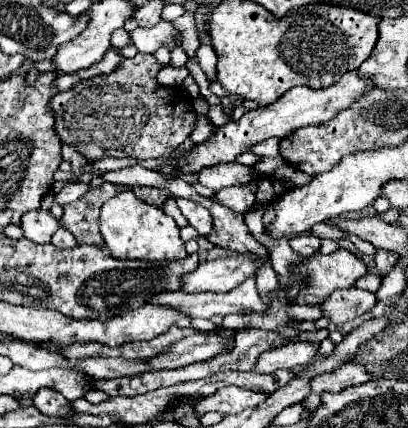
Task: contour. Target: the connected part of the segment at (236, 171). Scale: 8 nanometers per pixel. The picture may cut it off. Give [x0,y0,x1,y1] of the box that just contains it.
[198,163,254,191]

